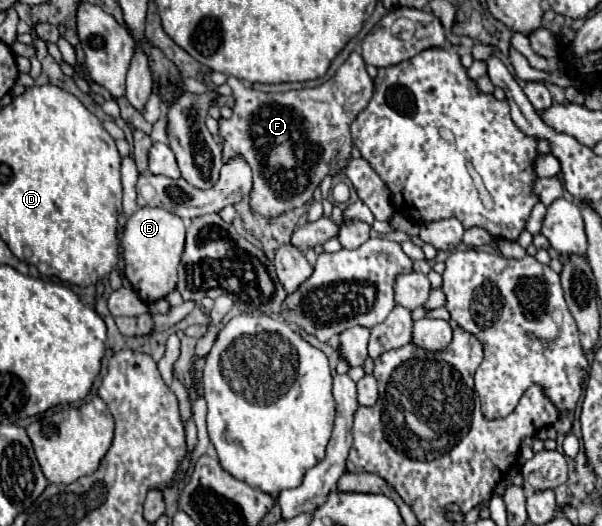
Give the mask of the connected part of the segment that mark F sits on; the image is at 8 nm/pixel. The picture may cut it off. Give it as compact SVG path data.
M358 50L350 54L350 58L338 68L338 72L316 88L290 90L284 94L266 94L252 88L246 88L238 78L228 78L228 86L234 94L234 114L224 120L218 118L218 134L222 136L222 162L234 160L242 156L252 168L252 192L250 192L250 210L254 214L264 216L266 220L274 220L280 214L300 208L312 200L314 190L322 184L326 176L338 176L344 170L344 164L352 158L352 120L368 106L368 100L374 92L374 80L366 72L366 64Z

